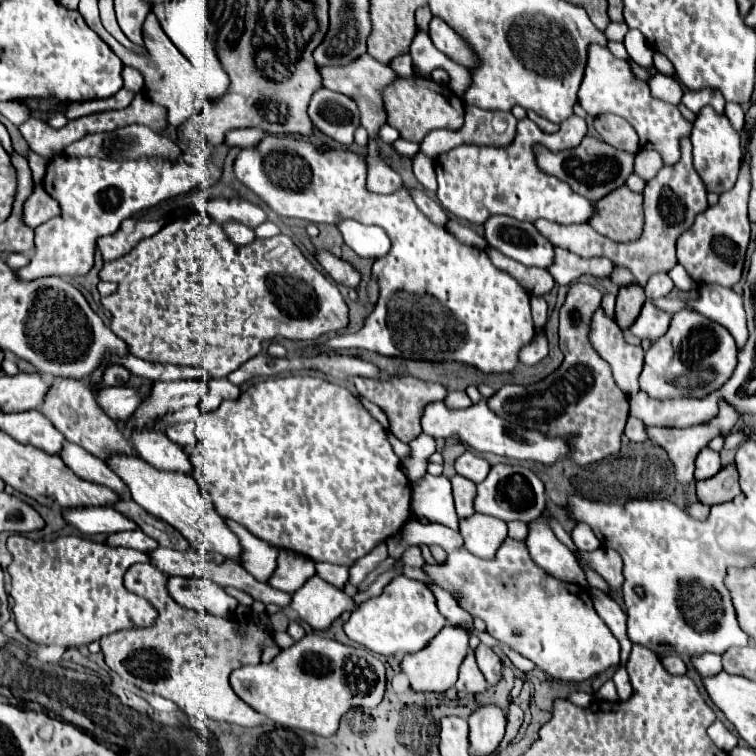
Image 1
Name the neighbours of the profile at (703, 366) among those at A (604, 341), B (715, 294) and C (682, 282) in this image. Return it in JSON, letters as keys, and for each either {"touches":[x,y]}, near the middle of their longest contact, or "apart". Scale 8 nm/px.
{"A":{"touches":[641,370]},"B":{"touches":[718,324]},"C":"apart"}

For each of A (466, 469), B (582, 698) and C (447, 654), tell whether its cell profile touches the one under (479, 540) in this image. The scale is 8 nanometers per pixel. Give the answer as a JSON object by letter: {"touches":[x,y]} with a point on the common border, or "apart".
{"A":"apart","B":"apart","C":"apart"}

